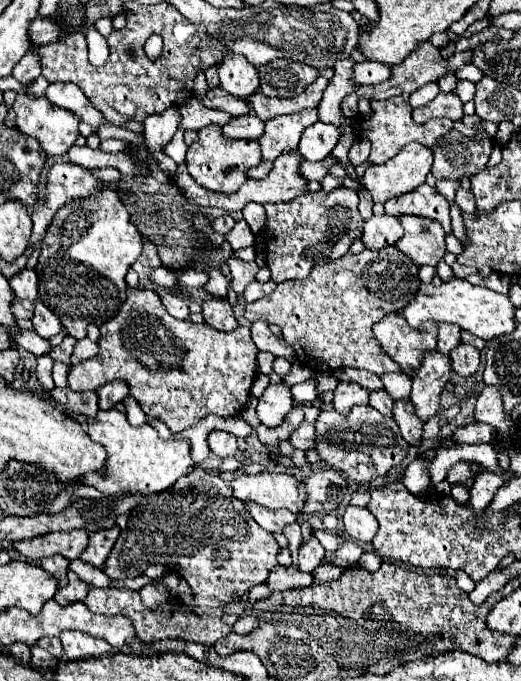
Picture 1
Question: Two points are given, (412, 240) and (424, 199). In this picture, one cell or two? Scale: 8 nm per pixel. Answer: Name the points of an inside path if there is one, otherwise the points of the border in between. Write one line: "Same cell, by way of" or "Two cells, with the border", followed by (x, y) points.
Two cells, with the border (400, 217), (406, 214), (411, 214), (416, 216), (425, 216), (426, 218), (434, 219), (443, 226), (443, 229), (445, 230), (445, 235)

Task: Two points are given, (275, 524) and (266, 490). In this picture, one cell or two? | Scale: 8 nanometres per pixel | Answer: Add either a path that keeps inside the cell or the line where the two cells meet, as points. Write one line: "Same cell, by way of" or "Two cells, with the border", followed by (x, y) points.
Two cells, with the border (246, 504), (247, 501), (252, 501), (272, 510), (288, 509), (291, 510), (291, 513), (299, 516)

